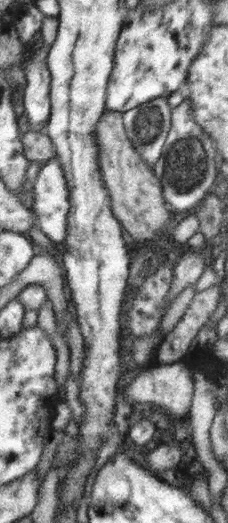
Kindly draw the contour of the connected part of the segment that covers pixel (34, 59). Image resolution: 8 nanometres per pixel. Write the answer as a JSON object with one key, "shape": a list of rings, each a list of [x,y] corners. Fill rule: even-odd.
{"shape":[[[39,48],[25,64],[28,66],[24,107],[30,126],[48,124],[51,117],[51,73],[48,55],[51,48]]]}

